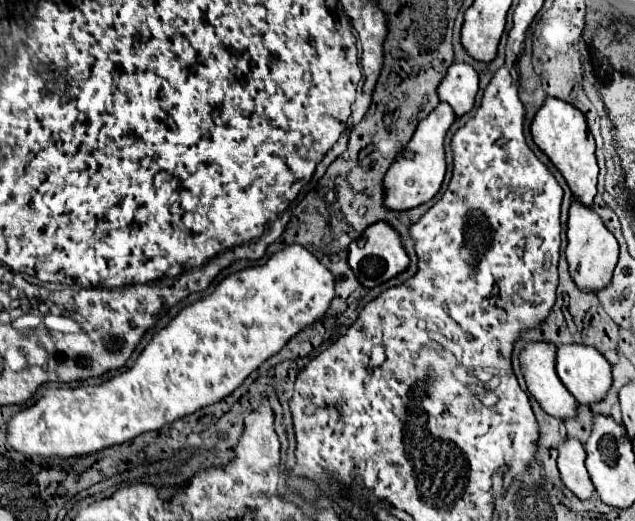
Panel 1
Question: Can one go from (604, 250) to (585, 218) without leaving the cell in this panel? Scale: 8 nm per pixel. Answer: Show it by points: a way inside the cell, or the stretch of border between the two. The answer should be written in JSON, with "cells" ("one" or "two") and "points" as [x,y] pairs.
{"cells":"one","points":[[593,233]]}

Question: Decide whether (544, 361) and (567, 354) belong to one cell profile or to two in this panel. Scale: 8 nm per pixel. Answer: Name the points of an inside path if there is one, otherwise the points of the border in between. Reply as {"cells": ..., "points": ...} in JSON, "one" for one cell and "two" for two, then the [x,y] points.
{"cells":"two","points":[[557,346],[555,368],[559,380],[562,381],[566,389],[570,391],[579,404]]}

